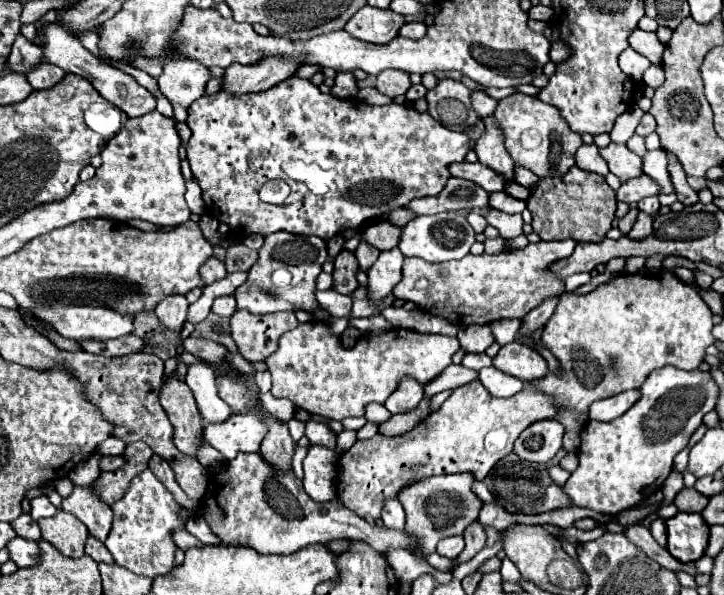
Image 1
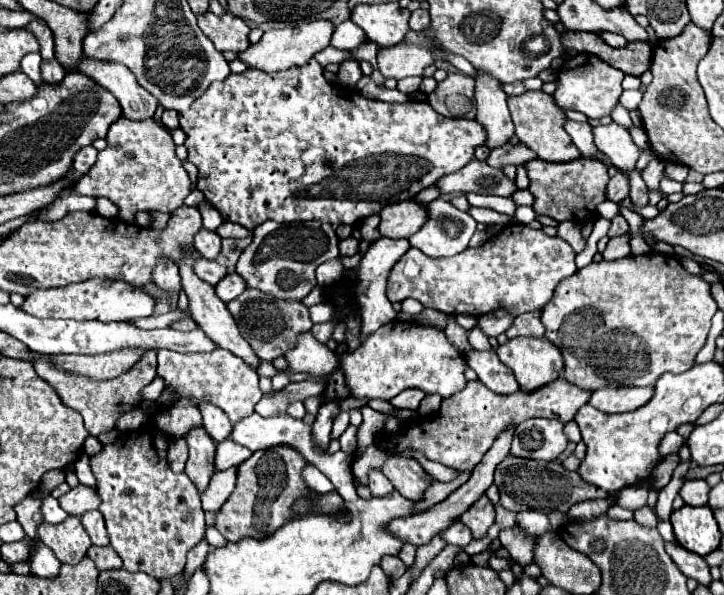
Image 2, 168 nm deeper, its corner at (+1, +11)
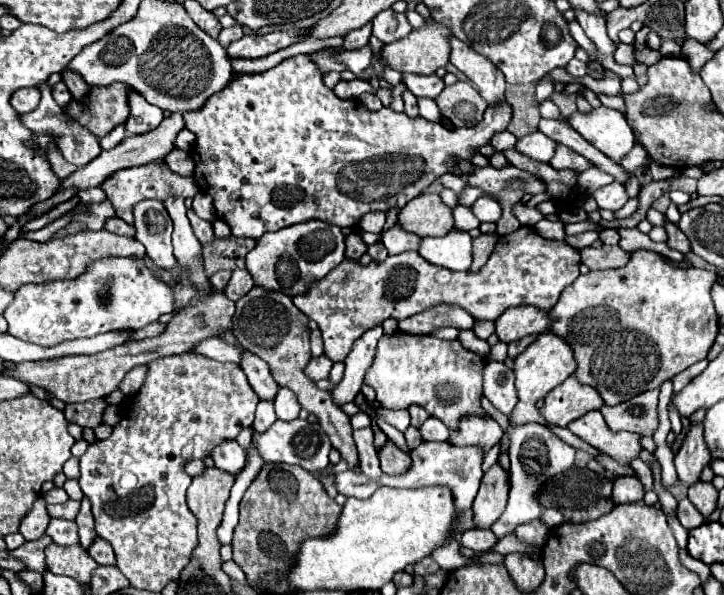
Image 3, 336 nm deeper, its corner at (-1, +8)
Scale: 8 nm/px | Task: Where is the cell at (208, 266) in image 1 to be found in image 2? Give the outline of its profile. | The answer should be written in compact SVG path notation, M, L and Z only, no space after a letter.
M199 229L199 233L195 233L193 245L205 259L215 259L221 251L221 237L215 231Z

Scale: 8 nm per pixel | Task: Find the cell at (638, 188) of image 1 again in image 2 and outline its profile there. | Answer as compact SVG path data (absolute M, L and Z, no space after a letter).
M617 173L607 183L607 199L619 203L625 197L629 197L629 183L627 183L627 177L623 173Z

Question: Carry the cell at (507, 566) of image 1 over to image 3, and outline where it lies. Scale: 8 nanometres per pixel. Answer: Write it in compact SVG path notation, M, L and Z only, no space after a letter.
M473 528L473 530L465 530L459 538L461 546L465 548L471 548L475 552L485 552L485 550L491 550L493 544L497 542L493 532L491 530L479 530L479 528Z

